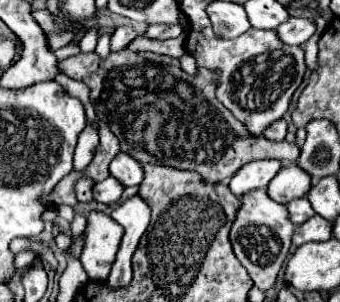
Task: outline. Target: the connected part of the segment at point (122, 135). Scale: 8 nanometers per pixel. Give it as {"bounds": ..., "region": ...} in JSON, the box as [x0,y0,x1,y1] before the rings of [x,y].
{"bounds":[58,50,300,182],"region":[[[130,50],[112,52],[108,58],[100,58],[96,52],[78,54],[64,62],[58,62],[58,68],[60,72],[84,82],[90,88],[90,98],[98,118],[102,118],[120,140],[120,150],[136,158],[140,164],[162,164],[182,170],[194,170],[208,182],[222,182],[226,178],[232,178],[244,164],[252,160],[276,158],[296,162],[300,156],[298,144],[290,144],[286,140],[272,142],[264,136],[252,136],[246,126],[218,102],[214,94],[218,74],[212,70],[200,68],[200,76],[190,76],[178,66],[154,64]]]}

